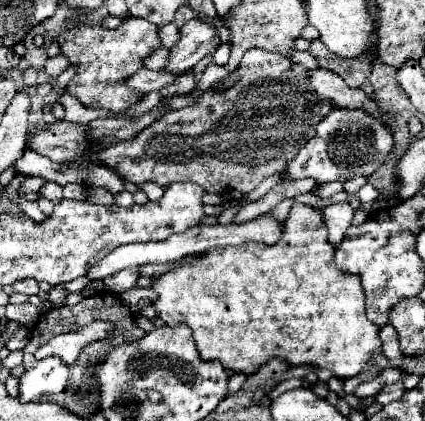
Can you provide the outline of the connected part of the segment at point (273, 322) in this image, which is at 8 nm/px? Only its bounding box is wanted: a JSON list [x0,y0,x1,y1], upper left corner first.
[153,204,383,380]

